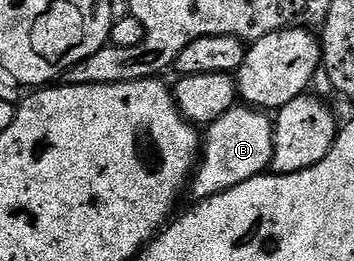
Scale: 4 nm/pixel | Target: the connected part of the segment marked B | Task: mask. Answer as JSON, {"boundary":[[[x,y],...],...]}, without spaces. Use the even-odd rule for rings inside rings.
{"boundary":[[[236,104],[229,112],[225,112],[217,120],[213,120],[202,135],[201,157],[189,178],[189,194],[191,190],[192,199],[212,198],[237,184],[245,184],[250,178],[256,178],[257,175],[264,173],[271,164],[274,131],[272,119],[264,111],[246,104]]]}

